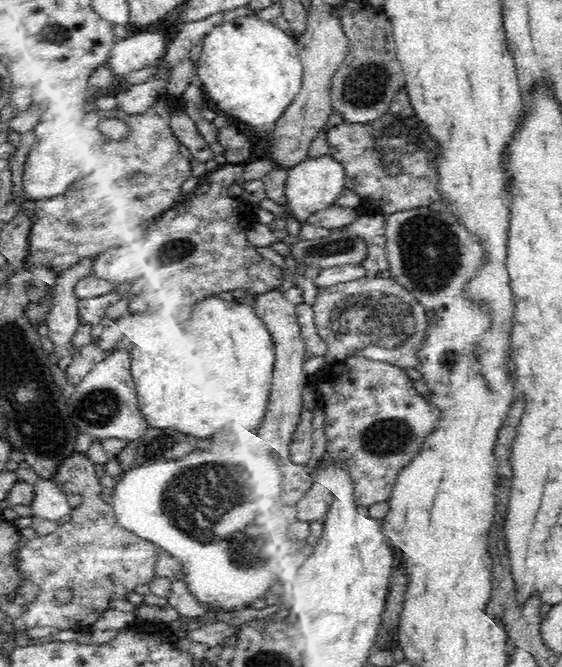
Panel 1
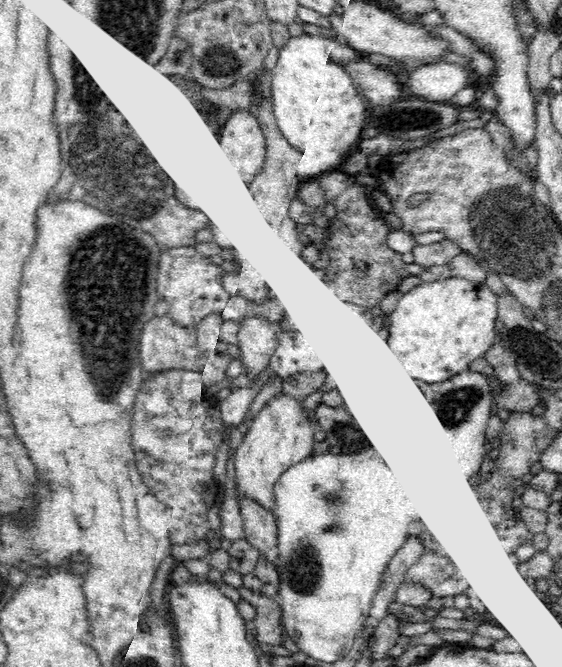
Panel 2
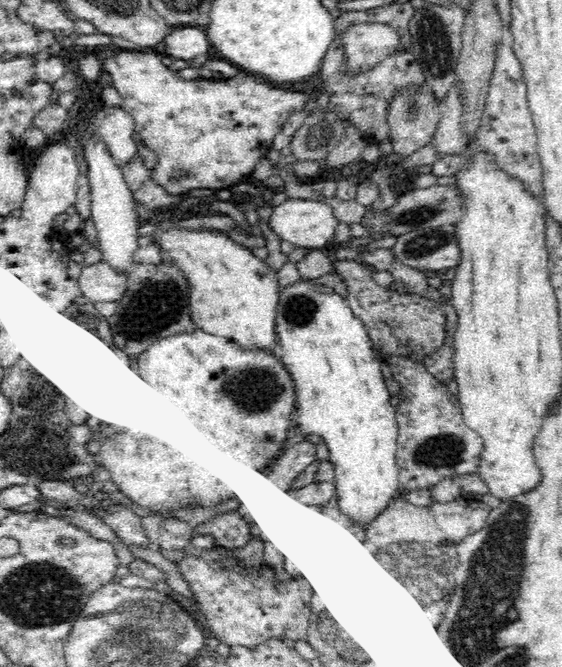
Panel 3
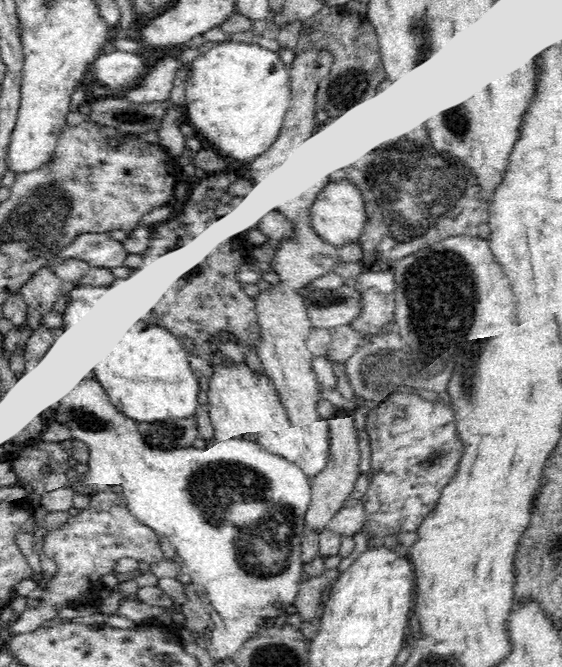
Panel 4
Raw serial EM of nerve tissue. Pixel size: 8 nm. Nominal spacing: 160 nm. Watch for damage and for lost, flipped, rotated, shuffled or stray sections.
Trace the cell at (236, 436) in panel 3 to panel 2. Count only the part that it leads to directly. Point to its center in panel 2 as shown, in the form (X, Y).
(439, 327)

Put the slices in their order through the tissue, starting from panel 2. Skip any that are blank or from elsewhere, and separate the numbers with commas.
2, 4, 1, 3

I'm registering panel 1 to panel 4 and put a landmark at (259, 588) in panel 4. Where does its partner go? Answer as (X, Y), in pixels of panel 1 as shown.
(243, 592)

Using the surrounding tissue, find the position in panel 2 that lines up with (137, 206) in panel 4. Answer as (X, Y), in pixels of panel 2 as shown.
(410, 210)

